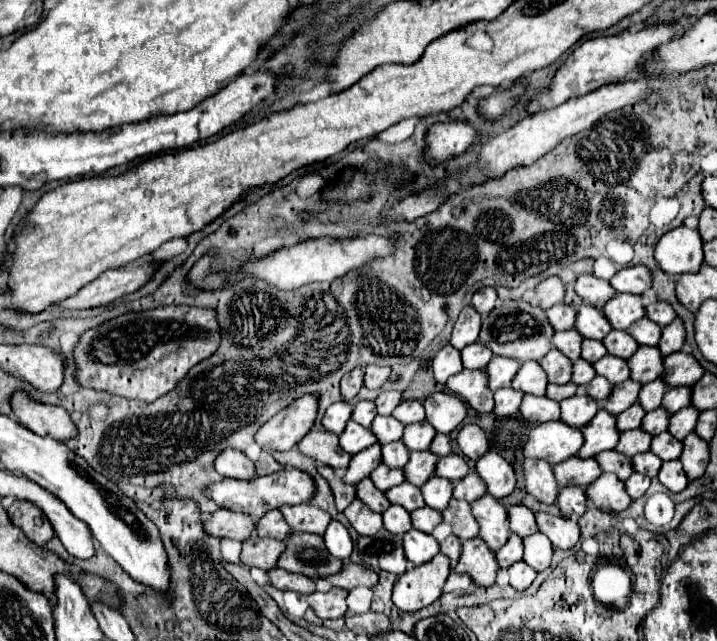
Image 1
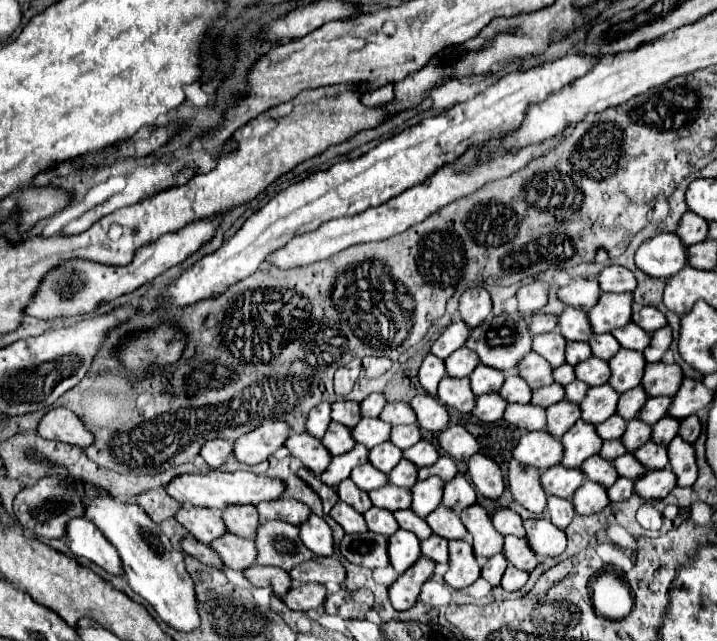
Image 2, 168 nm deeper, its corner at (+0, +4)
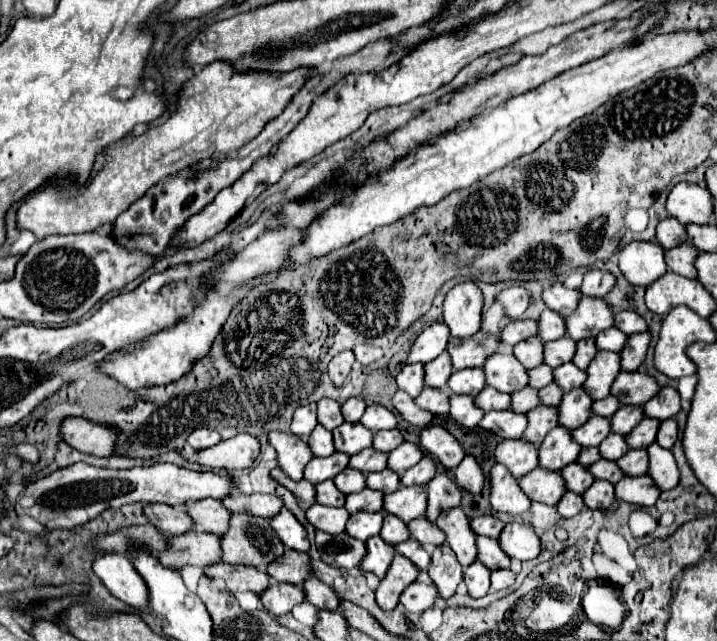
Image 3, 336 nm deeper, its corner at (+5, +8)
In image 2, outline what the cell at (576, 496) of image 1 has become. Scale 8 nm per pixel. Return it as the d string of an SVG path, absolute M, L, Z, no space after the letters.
M549 496L547 498L547 512L549 512L549 520L557 526L557 528L565 528L573 516L575 516L575 510L573 510L573 504L571 500L563 500L563 498L557 498L557 496Z

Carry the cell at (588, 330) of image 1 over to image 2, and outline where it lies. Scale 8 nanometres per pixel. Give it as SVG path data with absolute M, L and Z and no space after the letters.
M565 308L563 314L559 314L557 320L557 328L559 334L565 336L565 340L583 340L587 342L589 336L593 334L589 328L589 318L585 312L581 312L579 308Z

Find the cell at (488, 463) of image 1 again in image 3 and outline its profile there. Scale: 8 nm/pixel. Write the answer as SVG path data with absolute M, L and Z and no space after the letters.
M466 456L458 468L456 468L456 482L460 484L460 488L472 492L472 494L480 494L484 490L486 484L486 476L480 468L480 464L476 462L474 456Z

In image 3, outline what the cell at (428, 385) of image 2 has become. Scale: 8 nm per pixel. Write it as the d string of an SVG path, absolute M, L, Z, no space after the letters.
M406 364L396 376L398 388L410 396L418 396L424 390L424 364Z

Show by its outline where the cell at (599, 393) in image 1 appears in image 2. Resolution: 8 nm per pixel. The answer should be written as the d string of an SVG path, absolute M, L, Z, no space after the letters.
M575 380L575 382L571 382L571 384L567 384L565 386L565 398L569 400L569 402L581 402L581 398L585 396L585 392L589 390L589 386L585 386L585 384L581 384L579 380Z

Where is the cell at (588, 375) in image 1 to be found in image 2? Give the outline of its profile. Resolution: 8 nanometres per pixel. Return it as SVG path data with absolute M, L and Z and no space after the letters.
M563 364L561 368L555 368L555 370L553 370L553 380L555 380L557 384L561 384L561 386L567 386L569 382L573 382L573 380L575 380L573 366Z

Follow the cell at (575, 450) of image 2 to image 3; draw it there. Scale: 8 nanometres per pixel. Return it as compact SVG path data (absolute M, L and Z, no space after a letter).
M556 426L538 448L540 466L546 470L562 470L564 466L578 460L582 446L572 438L572 430Z

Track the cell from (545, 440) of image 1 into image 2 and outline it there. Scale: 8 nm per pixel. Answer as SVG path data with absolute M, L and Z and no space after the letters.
M527 432L521 436L519 444L513 450L513 458L525 466L547 470L561 460L561 442L551 434Z

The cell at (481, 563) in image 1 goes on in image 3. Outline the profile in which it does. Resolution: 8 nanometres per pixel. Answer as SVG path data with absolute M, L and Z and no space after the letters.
M442 544L434 550L428 574L442 598L450 598L456 592L458 584L464 580L464 570L448 544Z

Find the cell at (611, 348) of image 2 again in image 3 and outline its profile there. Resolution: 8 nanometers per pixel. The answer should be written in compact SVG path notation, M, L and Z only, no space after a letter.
M584 338L578 342L578 350L576 350L576 356L574 356L574 364L580 366L580 368L588 368L588 364L592 362L592 358L596 356L598 348L596 348L596 340L594 338Z

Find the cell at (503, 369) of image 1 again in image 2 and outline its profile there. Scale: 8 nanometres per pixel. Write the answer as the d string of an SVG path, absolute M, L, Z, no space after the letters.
M479 364L479 366L469 374L469 382L471 382L471 390L473 390L475 396L489 394L489 392L499 392L501 384L505 382L505 372Z

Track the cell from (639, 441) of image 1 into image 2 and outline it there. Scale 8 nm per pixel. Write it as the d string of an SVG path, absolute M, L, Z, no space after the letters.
M607 440L607 442L603 442L601 452L599 452L599 456L609 460L609 462L615 460L617 456L621 456L621 454L625 454L625 446L621 444L621 440Z

